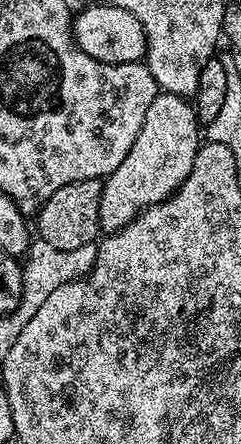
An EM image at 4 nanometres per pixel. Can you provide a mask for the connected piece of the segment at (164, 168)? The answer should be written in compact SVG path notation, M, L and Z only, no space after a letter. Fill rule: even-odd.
M158 93L148 107L144 124L140 124L140 136L128 148L128 156L103 183L99 227L106 232L122 230L149 206L170 199L192 172L200 145L198 134L200 138L200 123L193 105L175 94Z

